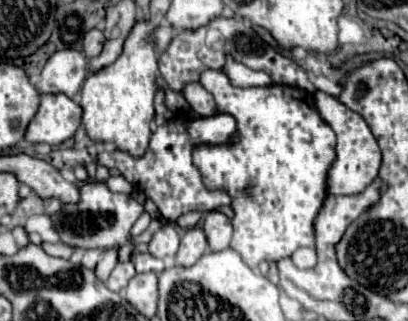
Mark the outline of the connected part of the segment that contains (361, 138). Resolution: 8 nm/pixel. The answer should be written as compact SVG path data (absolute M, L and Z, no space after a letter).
M316 91L314 99L316 99L320 117L334 129L334 133L338 137L336 161L328 173L328 195L362 193L376 179L378 169L380 169L380 159L382 159L366 121L362 117L358 117L358 113L354 113L346 105L342 105L338 99L334 99L322 91Z

